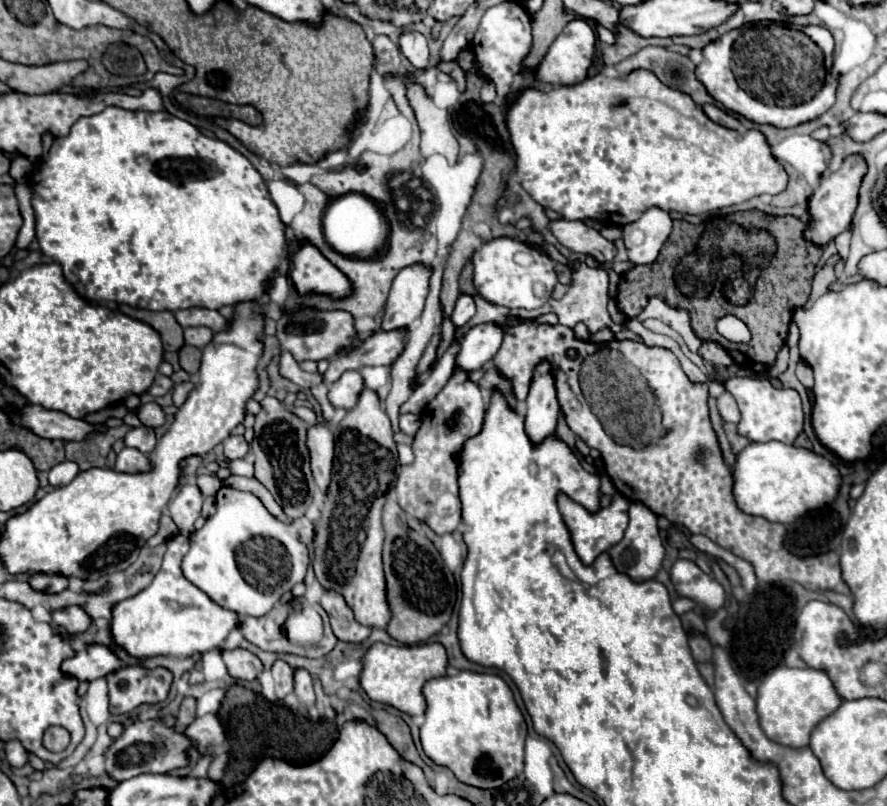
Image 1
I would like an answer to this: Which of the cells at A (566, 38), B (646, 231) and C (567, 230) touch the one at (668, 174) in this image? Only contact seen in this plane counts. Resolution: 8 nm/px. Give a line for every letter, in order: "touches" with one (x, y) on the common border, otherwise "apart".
A: touches (561, 84)
B: touches (645, 211)
C: touches (573, 220)

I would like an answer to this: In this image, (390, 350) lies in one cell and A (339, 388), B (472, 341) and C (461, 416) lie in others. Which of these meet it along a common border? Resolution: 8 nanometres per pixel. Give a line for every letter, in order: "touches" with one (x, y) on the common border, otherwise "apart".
A: touches (342, 373)
B: apart
C: apart

